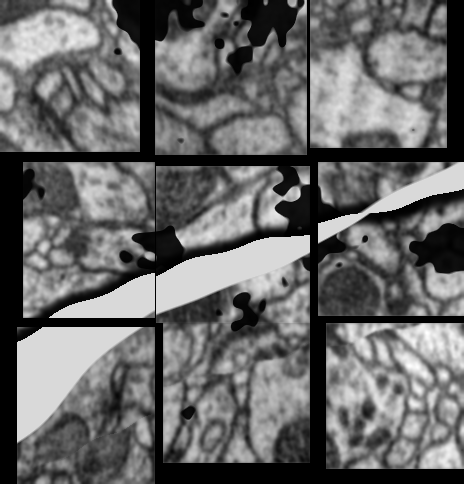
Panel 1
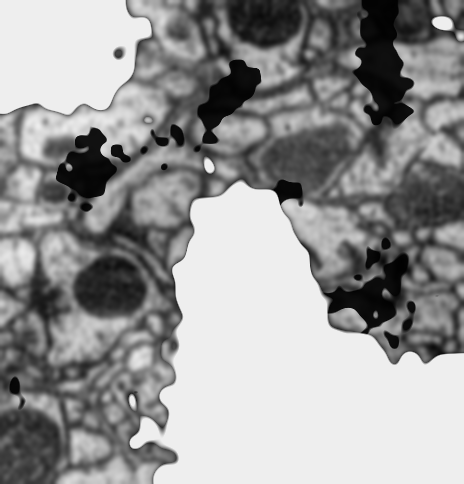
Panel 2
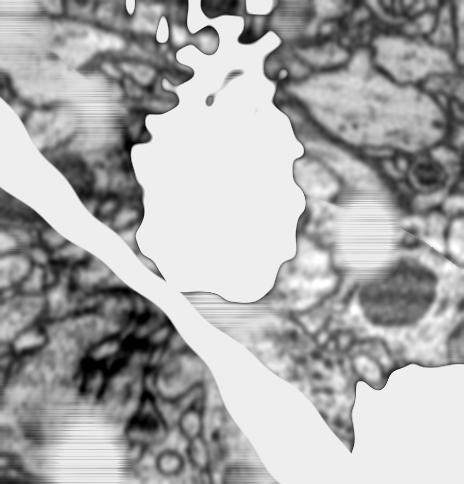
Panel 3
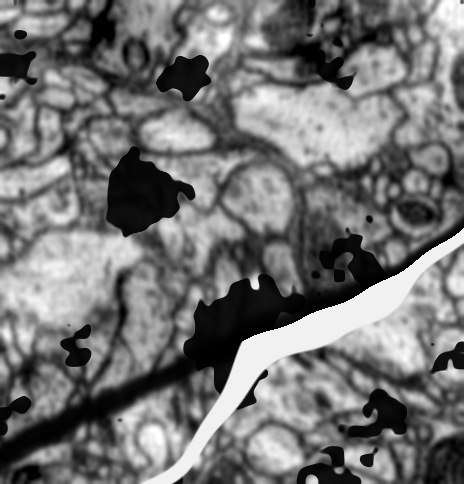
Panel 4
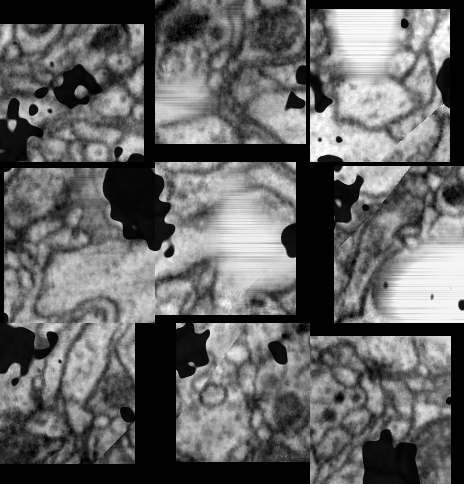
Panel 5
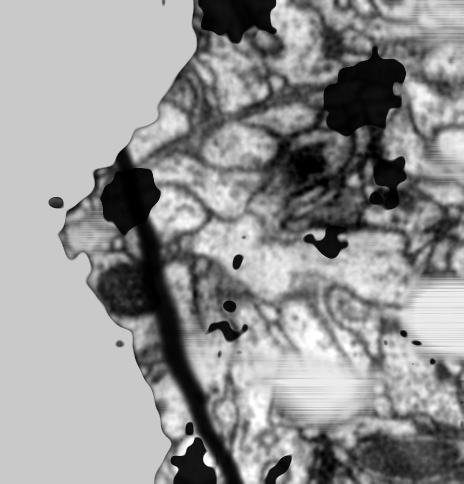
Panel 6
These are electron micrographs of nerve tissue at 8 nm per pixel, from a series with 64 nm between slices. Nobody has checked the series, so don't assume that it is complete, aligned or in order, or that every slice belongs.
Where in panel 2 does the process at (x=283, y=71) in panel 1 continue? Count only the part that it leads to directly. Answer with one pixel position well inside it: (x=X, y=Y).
(x=176, y=85)

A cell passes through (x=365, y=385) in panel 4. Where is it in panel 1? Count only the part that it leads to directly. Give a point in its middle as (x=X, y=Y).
(x=363, y=346)

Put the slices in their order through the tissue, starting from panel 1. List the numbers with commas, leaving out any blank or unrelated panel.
1, 2, 3, 5, 6, 4

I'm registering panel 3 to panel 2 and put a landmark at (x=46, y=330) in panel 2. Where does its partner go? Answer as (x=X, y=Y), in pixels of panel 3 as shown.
(x=458, y=337)

